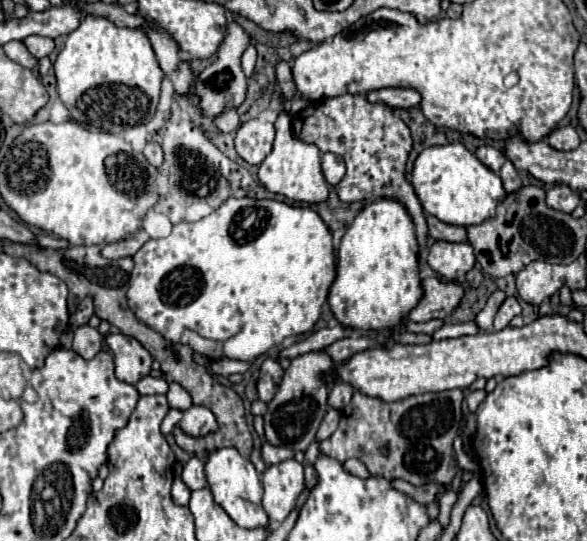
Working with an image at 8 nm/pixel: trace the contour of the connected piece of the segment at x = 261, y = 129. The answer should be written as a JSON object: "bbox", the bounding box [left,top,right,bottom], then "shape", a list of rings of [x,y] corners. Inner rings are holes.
{"bbox":[236,120,274,164],"shape":[[[250,120],[242,124],[236,132],[236,152],[248,164],[260,164],[272,148],[274,126],[264,120]]]}

